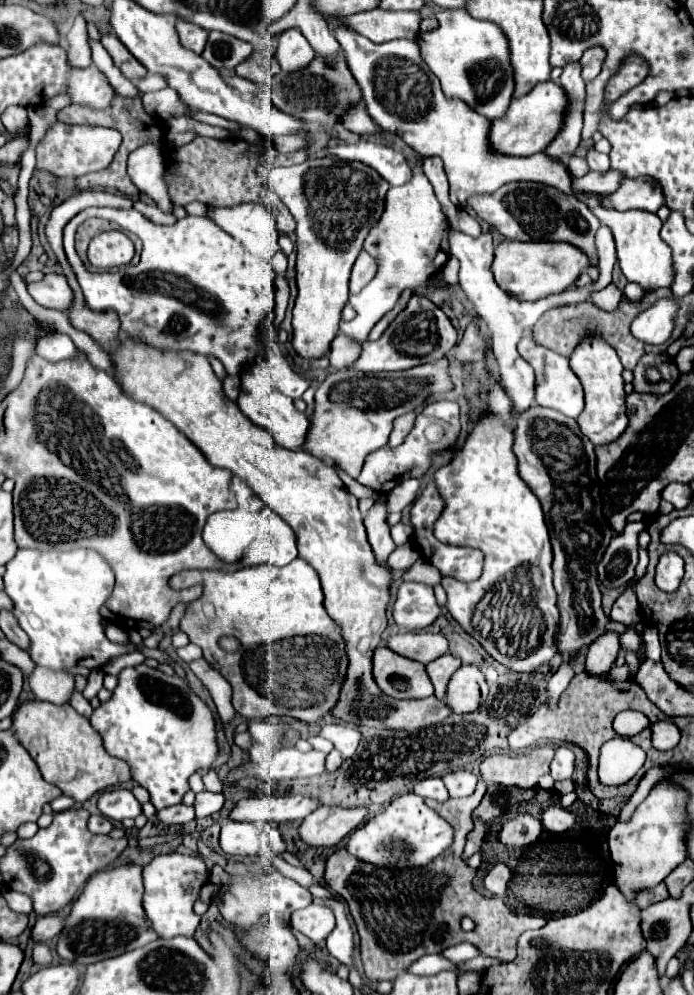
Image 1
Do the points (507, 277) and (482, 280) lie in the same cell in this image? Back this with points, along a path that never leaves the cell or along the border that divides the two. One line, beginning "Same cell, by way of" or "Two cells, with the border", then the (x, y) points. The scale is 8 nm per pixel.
Two cells, with the border (496, 243), (494, 260), (490, 269), (493, 271), (498, 287), (501, 287), (502, 291), (513, 295), (518, 301), (532, 302), (541, 299)

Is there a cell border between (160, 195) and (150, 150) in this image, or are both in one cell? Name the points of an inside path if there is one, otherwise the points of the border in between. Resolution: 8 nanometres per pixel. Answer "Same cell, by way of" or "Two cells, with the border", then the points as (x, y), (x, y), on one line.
Same cell, by way of (153, 173)

